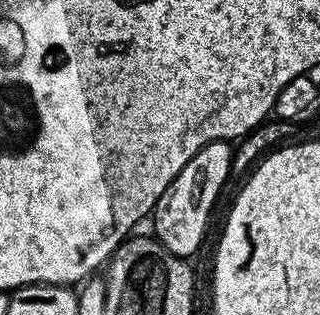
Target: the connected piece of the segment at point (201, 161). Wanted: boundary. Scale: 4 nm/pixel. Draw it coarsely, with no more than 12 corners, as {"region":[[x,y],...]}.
{"region":[[229,142],[209,143],[154,207],[171,255],[197,256],[230,172]]}

